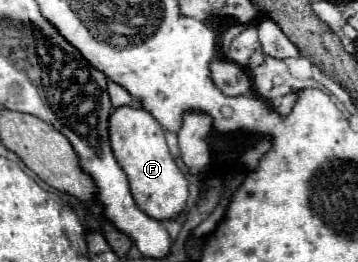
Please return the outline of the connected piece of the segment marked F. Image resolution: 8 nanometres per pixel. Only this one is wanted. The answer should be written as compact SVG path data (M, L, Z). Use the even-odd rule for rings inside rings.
M114 109L110 115L110 143L118 165L128 175L136 205L152 219L176 219L188 201L188 181L168 151L162 125L146 109Z

